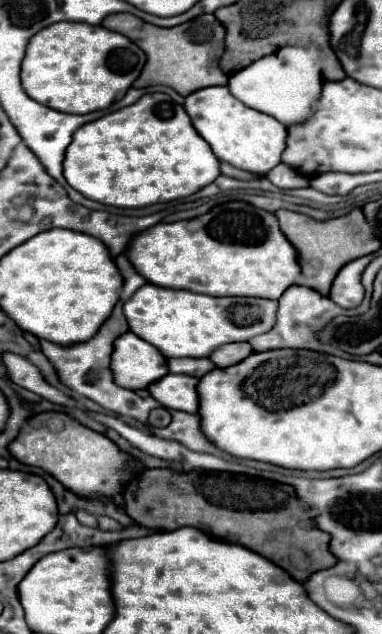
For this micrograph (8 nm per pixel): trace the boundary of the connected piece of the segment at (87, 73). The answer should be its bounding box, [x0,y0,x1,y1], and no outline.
[21,23,145,113]

